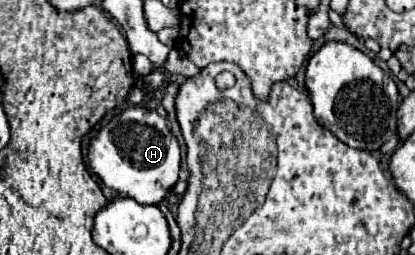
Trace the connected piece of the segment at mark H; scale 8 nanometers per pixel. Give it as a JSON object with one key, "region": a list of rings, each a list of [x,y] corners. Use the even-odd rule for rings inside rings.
{"region":[[[128,107],[112,117],[92,139],[88,159],[92,171],[106,187],[142,205],[158,205],[164,201],[180,177],[180,145],[176,137],[170,133],[166,119],[144,107]]]}

